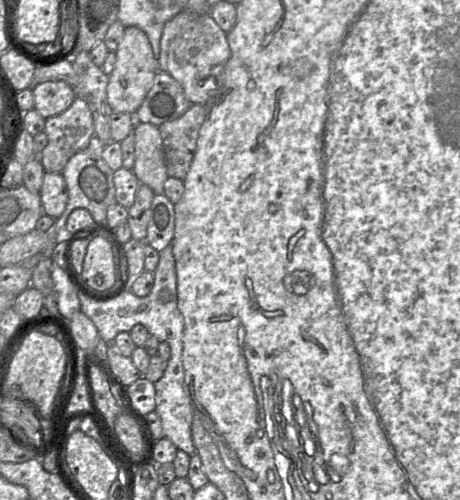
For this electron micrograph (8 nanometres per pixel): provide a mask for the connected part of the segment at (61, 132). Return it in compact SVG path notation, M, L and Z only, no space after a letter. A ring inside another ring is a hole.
M76 97L67 110L45 119L44 133L47 145L39 160L46 173L61 173L69 159L85 149L95 135L87 103Z

